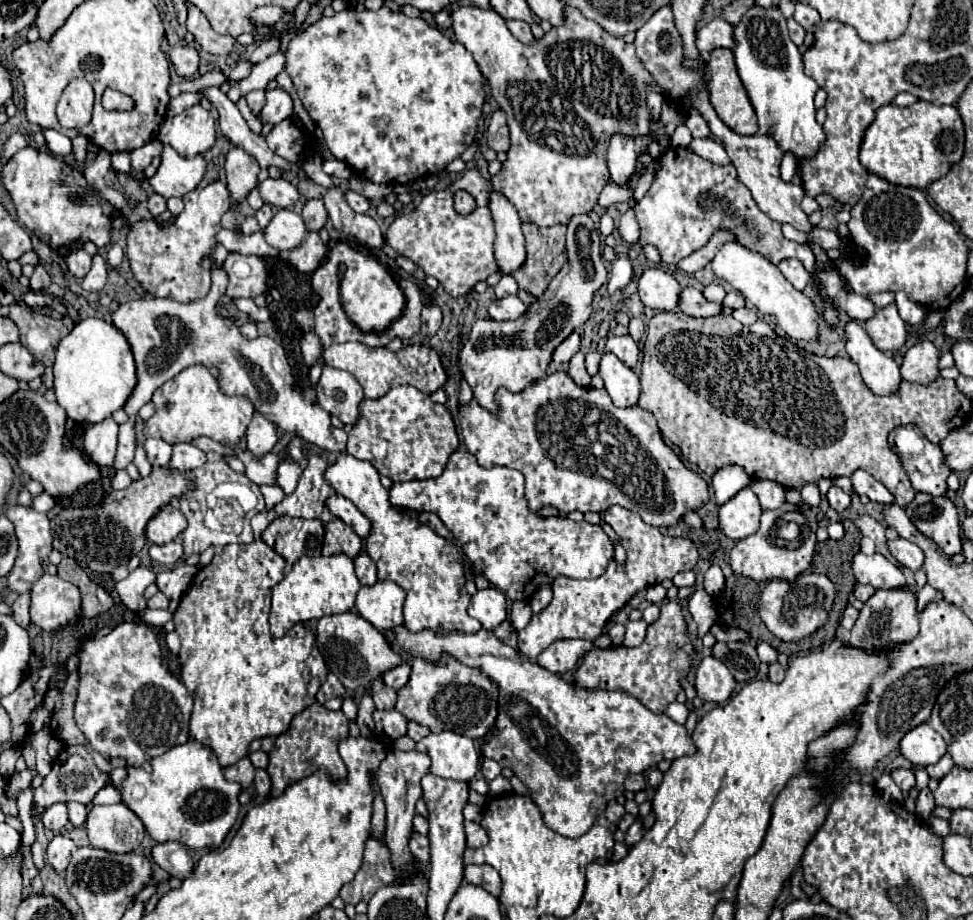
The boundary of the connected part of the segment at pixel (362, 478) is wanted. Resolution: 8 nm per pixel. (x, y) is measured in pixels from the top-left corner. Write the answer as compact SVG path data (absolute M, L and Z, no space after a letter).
M347 452L337 454L337 462L327 468L325 478L337 494L351 500L371 522L371 532L365 538L365 552L375 562L381 582L395 582L403 588L405 628L409 632L433 630L437 634L475 634L481 630L479 620L467 614L471 596L465 590L465 560L453 542L441 538L417 518L395 510L387 490L379 482L379 472L365 460L355 460Z

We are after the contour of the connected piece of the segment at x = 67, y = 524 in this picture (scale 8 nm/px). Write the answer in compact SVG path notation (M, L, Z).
M153 466L151 474L135 480L125 490L113 490L101 504L85 508L65 508L51 520L53 548L63 554L63 558L75 558L85 562L93 572L109 574L117 566L127 564L131 556L139 554L145 544L147 522L157 516L157 512L179 500L185 492L195 490L189 472L177 472L171 466Z

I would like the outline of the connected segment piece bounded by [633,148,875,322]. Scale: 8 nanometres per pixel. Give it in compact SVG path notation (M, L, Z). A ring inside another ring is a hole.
M667 148L659 158L659 170L651 188L635 204L633 210L639 224L637 246L657 246L665 264L677 264L695 250L703 248L715 230L729 228L737 234L737 242L755 252L763 252L763 256L767 256L767 260L771 260L773 264L779 264L783 258L801 260L805 270L811 272L813 280L823 284L827 296L835 298L839 308L843 308L853 320L865 322L875 314L875 306L865 296L851 292L851 288L843 288L843 278L837 270L817 270L815 256L805 244L785 240L785 236L781 234L781 224L775 224L769 216L763 216L763 212L759 212L747 186L739 182L733 164L717 166L709 160L703 160L689 148Z

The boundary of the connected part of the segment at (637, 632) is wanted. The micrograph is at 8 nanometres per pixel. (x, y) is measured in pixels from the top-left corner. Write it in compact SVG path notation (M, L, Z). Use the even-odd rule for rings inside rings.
M627 628L623 646L639 646L645 640L645 628Z

